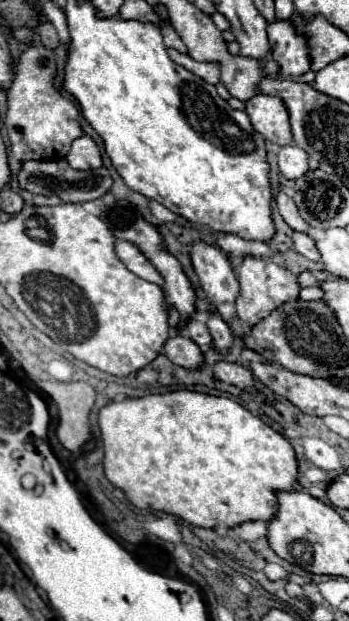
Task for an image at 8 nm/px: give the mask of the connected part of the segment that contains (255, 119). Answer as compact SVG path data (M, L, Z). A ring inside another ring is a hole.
M258 94L256 98L246 102L246 112L252 120L256 132L260 132L268 142L286 146L292 144L292 128L290 114L282 98Z

